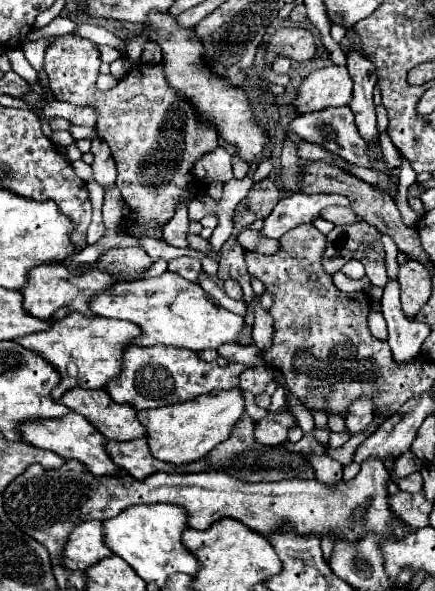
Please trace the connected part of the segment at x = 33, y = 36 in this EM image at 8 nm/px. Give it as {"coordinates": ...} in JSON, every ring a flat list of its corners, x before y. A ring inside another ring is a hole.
{"coordinates":[[57,17,50,24,38,30,38,33,31,32,27,35,27,41,38,41,44,37,61,36,72,33,77,25,68,18]]}

